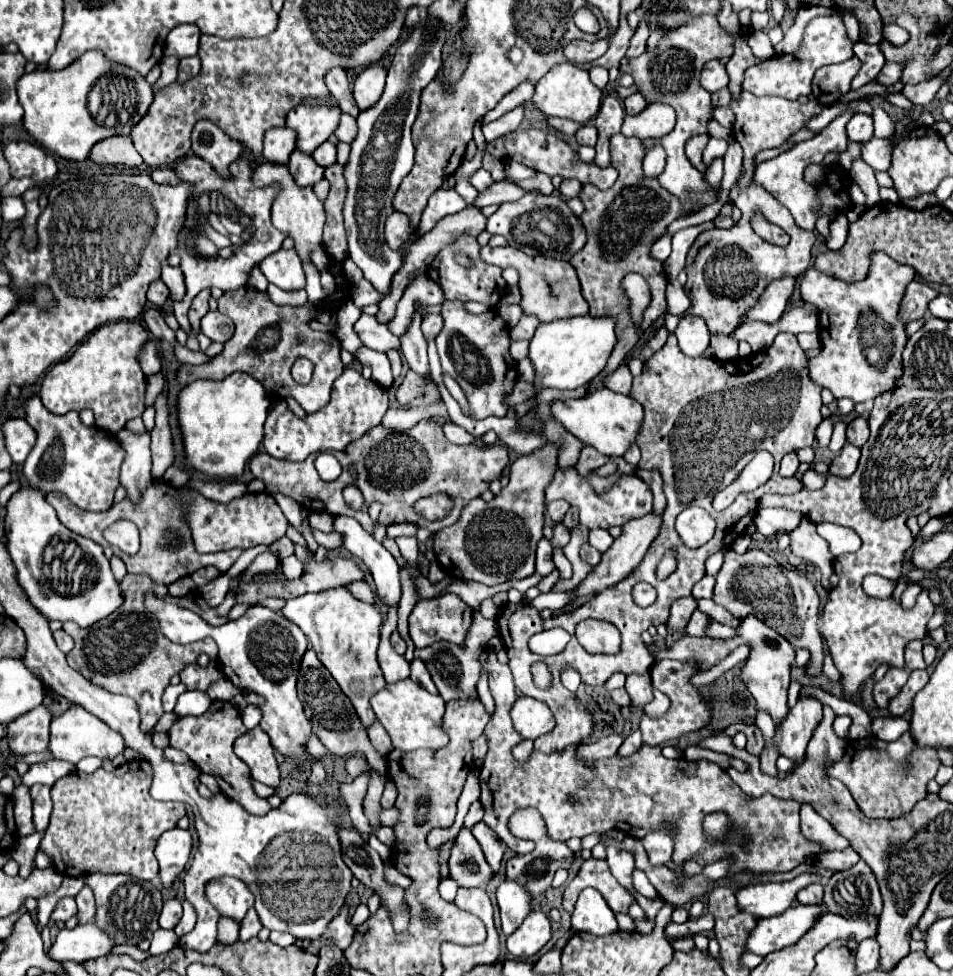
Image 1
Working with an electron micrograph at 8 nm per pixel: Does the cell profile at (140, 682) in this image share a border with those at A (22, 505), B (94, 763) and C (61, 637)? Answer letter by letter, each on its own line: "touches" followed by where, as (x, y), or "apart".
A: touches (101, 618)
B: apart
C: touches (71, 637)

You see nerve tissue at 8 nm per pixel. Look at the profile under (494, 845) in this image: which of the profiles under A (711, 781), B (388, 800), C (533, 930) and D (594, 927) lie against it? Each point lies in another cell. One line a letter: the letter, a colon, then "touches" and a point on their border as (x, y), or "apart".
A: touches (495, 833)
B: apart
C: apart
D: apart

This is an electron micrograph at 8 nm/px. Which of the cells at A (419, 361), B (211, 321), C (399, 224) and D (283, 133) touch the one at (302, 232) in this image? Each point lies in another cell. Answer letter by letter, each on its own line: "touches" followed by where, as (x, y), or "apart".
A: apart
B: apart
C: apart
D: touches (275, 162)

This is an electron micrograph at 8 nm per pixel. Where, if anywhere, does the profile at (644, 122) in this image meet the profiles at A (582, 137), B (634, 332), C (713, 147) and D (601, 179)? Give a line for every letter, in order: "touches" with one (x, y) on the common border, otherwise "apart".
A: apart
B: touches (631, 136)
C: apart
D: apart

